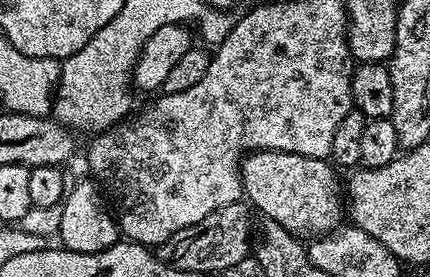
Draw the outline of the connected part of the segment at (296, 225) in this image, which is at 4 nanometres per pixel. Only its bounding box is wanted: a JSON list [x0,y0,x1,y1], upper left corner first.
[240,150,346,236]

